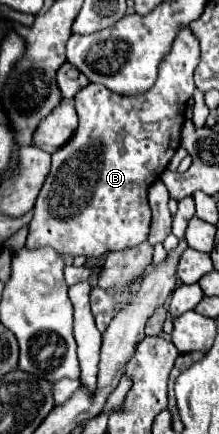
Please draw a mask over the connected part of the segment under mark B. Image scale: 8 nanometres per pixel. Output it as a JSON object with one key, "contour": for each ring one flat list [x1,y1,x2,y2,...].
{"contour":[[183,27,173,41,169,59,159,65,159,77,149,93,137,97,121,97,103,85,87,85,77,93,75,109,79,115,79,127,59,151,51,155,51,171,43,183,43,189,33,207,33,219,29,223,27,249,53,247,61,255,85,255,91,259,103,257,111,251,129,249,147,241,151,225,151,207,147,199,149,187,167,169,167,163,179,147,179,131,185,121,187,99,195,91,193,71,199,65,199,41,189,27]]}

